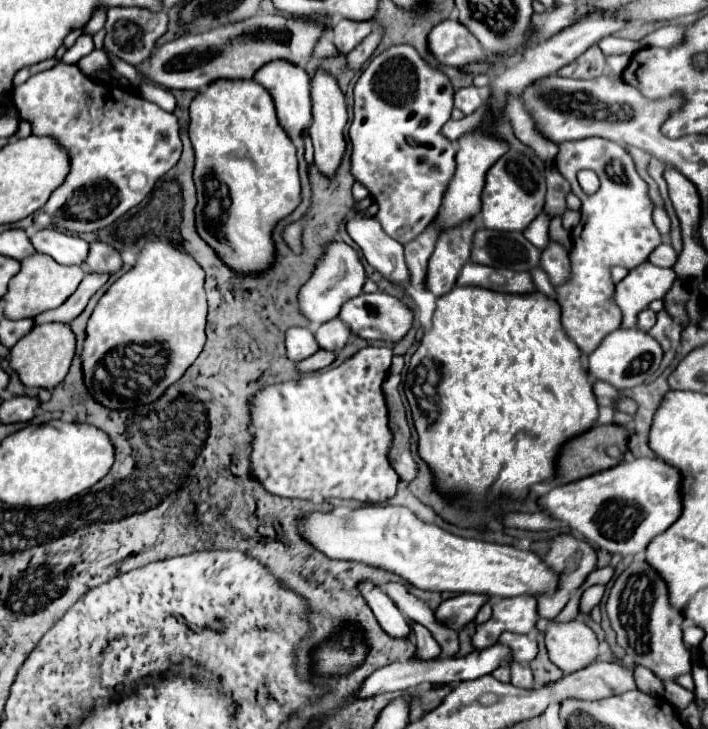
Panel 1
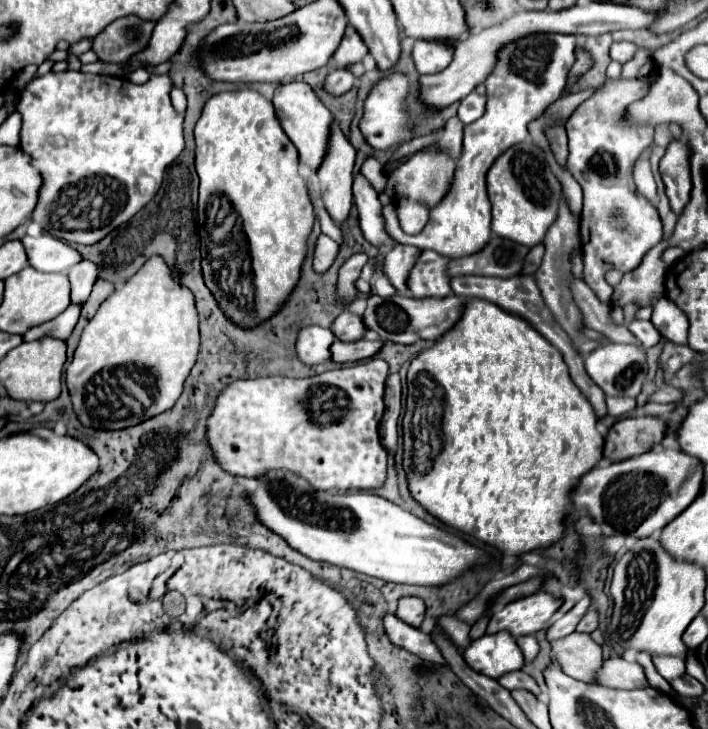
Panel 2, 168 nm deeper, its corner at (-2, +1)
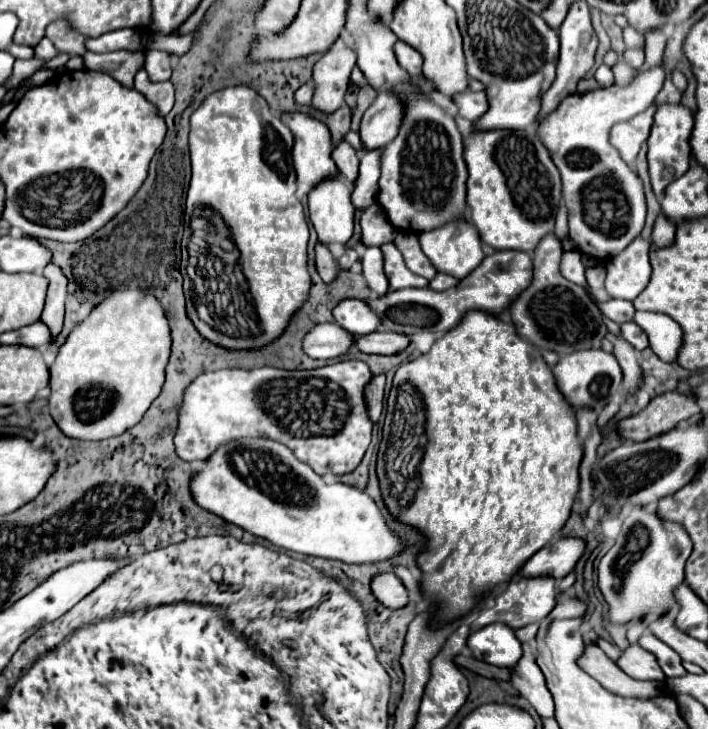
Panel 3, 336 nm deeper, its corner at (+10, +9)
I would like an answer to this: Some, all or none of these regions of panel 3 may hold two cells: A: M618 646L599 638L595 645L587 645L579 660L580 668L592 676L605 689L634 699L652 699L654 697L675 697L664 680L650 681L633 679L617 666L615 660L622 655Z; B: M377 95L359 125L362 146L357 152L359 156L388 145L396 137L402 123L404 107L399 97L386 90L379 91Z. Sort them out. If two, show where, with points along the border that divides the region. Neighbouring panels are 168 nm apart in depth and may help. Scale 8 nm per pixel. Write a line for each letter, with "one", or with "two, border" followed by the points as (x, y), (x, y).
A: two, border (596, 645), (605, 652), (614, 660)
B: one

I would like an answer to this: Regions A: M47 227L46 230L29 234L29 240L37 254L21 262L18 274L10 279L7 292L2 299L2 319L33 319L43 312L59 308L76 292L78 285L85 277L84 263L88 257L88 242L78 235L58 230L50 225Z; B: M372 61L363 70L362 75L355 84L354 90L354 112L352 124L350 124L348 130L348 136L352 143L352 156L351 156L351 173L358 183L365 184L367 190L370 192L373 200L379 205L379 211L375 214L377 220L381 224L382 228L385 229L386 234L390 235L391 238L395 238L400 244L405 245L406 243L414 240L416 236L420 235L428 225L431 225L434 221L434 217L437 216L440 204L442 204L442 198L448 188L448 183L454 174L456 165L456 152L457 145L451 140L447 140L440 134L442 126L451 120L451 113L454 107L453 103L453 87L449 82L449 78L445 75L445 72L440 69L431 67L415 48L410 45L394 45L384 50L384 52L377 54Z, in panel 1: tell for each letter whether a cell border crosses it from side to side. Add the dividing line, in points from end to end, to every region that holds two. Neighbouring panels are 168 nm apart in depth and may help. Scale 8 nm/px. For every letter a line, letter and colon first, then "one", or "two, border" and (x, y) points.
A: two, border (37, 253), (48, 255), (62, 265), (79, 265), (83, 267)
B: one

